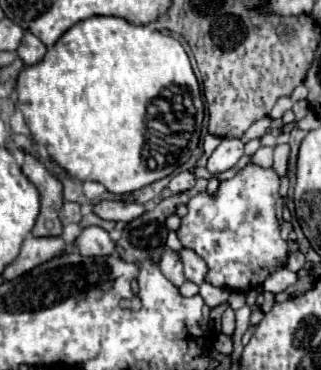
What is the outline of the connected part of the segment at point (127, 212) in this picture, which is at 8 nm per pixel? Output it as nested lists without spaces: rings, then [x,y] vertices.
[[[98,201],[92,211],[106,221],[132,221],[144,213],[144,207],[134,201]]]

